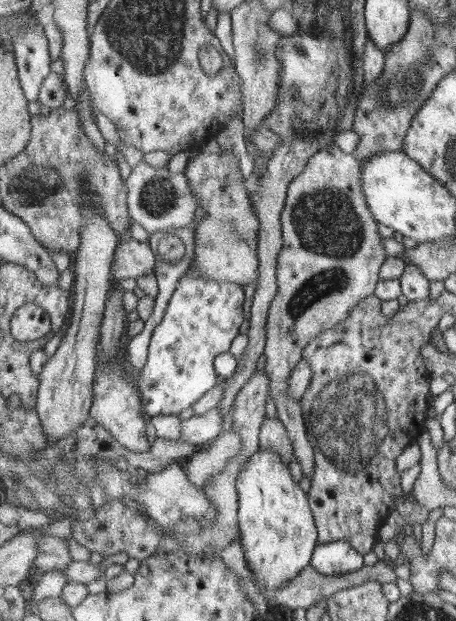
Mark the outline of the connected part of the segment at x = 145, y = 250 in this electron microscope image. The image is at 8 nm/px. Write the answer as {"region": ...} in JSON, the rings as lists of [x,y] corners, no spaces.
{"region":[[[124,239],[118,243],[111,265],[111,275],[115,280],[147,276],[155,273],[155,254],[149,243]]]}

